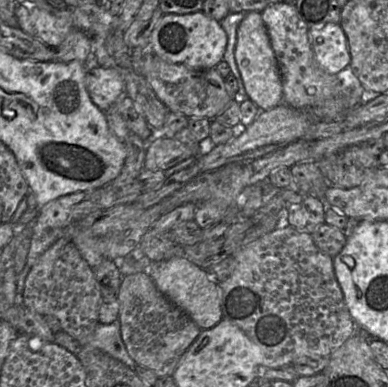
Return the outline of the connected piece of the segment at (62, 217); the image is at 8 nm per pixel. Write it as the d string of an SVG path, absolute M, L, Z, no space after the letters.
M87 192L61 196L44 205L33 220L33 235L23 270L17 276L16 292L23 293L26 277L37 259L57 240L63 237L64 227L72 207L87 198Z

